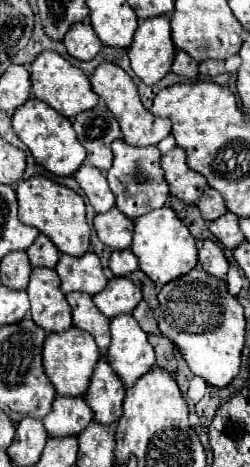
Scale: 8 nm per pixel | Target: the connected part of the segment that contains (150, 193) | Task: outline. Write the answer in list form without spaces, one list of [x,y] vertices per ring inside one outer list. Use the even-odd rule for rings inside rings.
[[[114,140],[112,144],[112,152],[114,152],[114,164],[112,168],[106,172],[110,190],[116,196],[116,208],[120,208],[120,212],[124,212],[130,220],[154,210],[154,208],[162,208],[170,196],[168,184],[166,184],[166,176],[162,176],[162,154],[158,150],[158,146],[130,146],[124,140]]]

